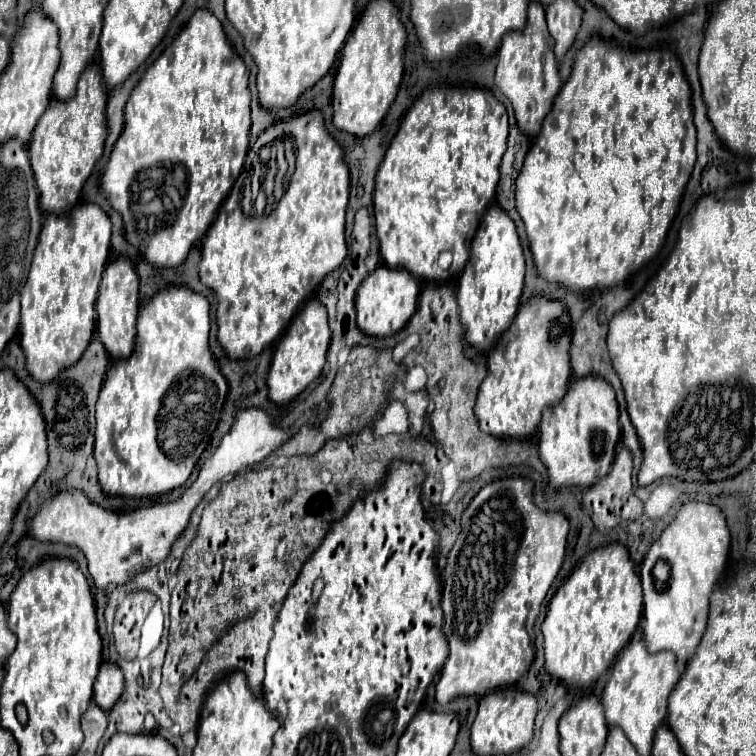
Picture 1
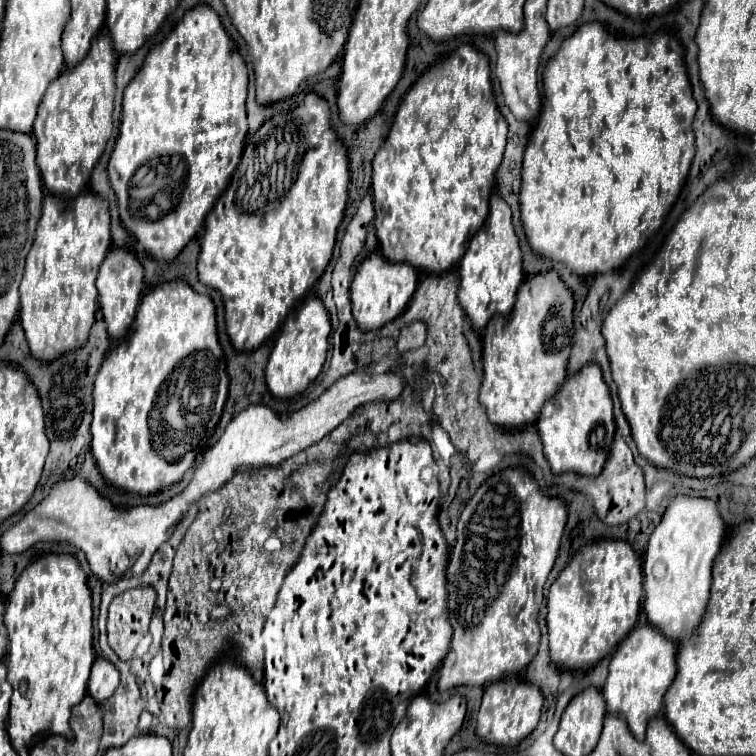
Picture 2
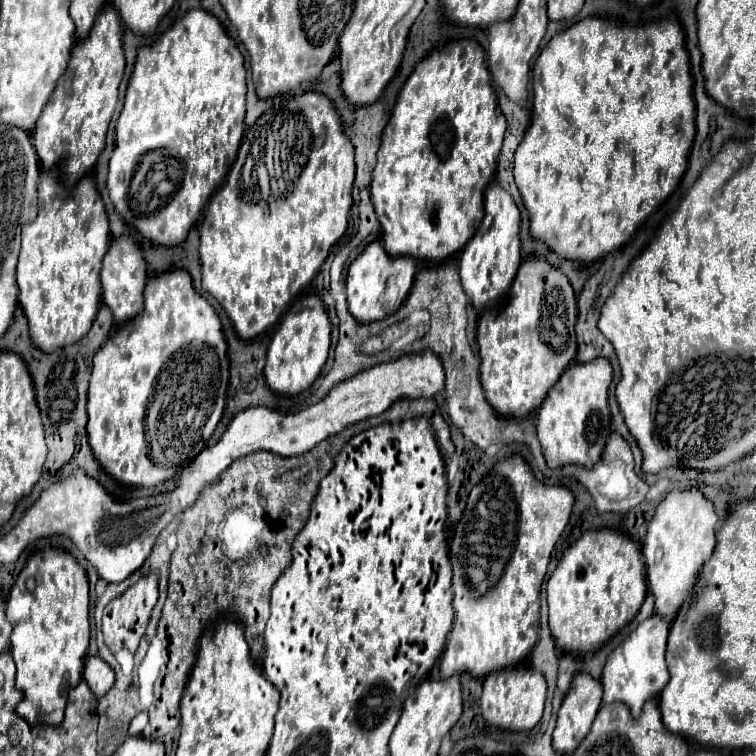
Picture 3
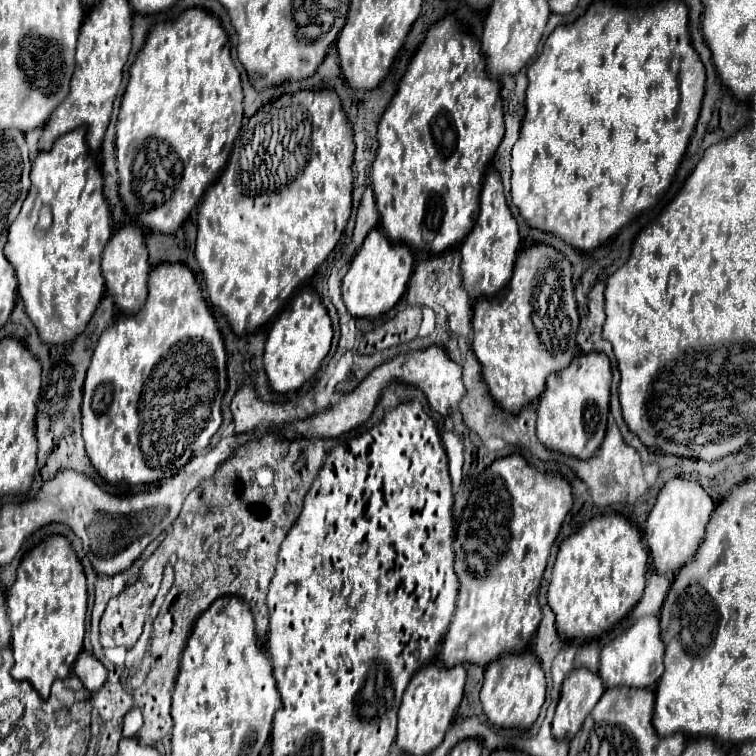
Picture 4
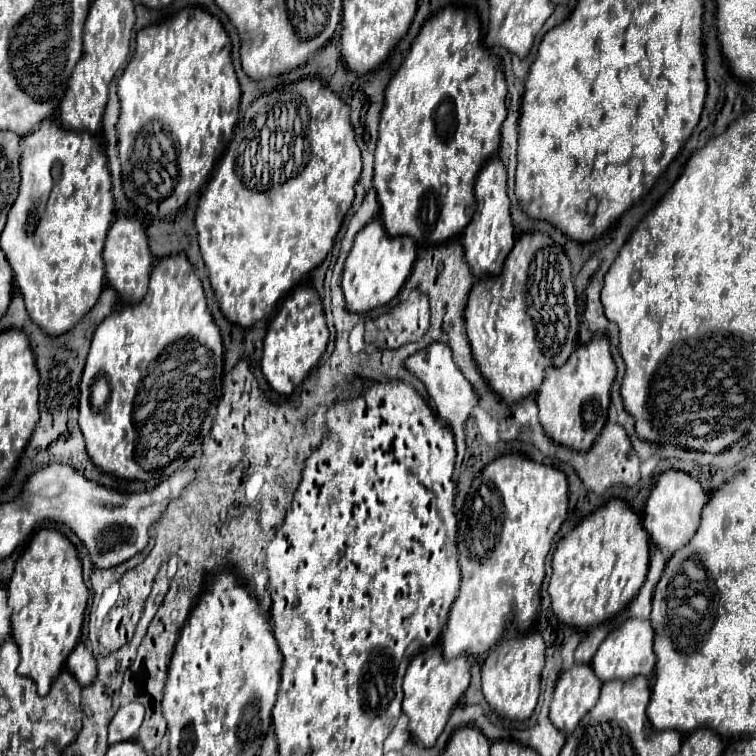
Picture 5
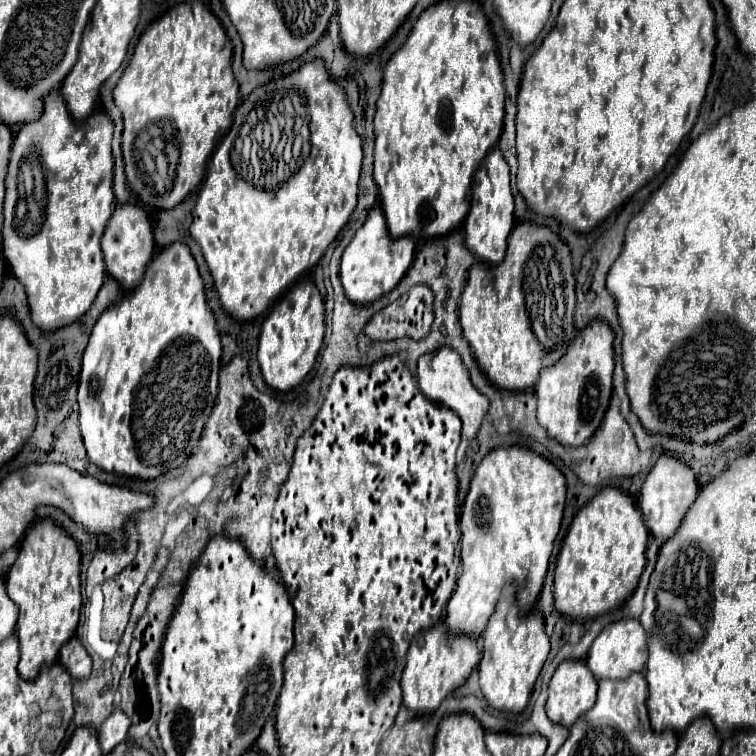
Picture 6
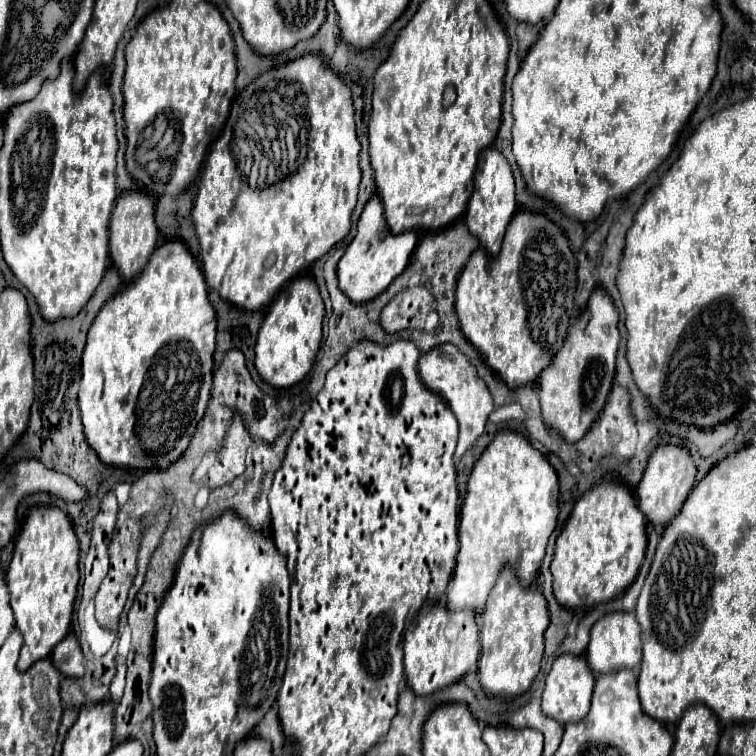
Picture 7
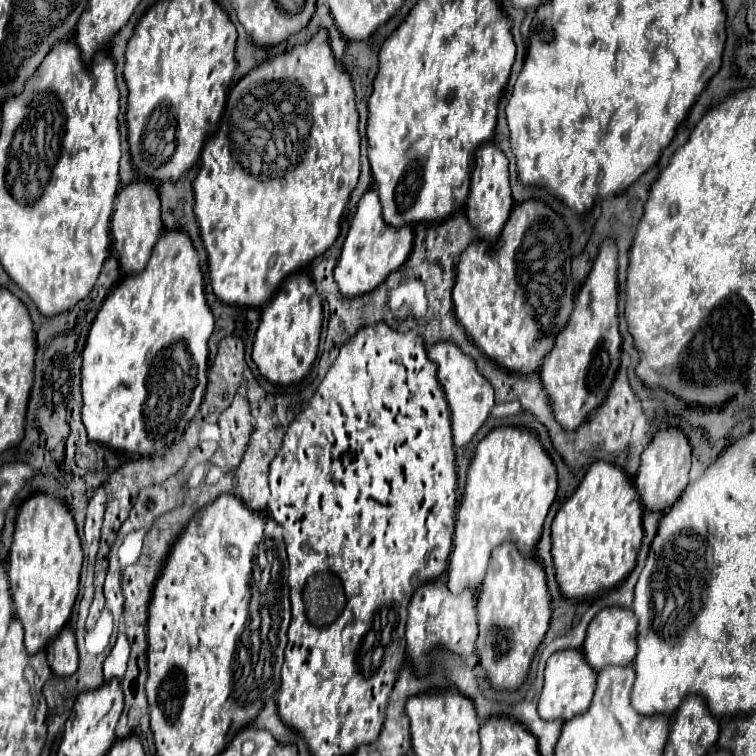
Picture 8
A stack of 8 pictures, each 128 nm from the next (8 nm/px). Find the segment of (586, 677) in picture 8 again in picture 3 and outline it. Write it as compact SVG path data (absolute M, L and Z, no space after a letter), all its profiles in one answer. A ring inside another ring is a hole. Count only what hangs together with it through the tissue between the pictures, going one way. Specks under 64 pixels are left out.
M576 674L558 712L552 744L558 754L574 754L578 744L588 736L600 704L602 684L590 674Z

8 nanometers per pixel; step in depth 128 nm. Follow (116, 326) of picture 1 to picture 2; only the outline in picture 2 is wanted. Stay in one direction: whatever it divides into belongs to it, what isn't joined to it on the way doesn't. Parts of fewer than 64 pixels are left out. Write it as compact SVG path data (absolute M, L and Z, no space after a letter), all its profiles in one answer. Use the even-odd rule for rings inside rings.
M112 248L100 266L100 272L96 278L96 288L100 294L98 302L112 340L122 340L136 316L136 308L140 304L140 294L142 294L142 276L144 276L142 264L126 248Z

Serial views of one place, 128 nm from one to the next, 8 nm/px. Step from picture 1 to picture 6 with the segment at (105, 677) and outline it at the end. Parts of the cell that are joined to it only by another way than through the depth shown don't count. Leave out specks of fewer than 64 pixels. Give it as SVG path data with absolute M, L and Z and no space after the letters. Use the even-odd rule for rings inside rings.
M70 638L60 650L60 662L72 678L82 680L92 672L92 658L78 638Z

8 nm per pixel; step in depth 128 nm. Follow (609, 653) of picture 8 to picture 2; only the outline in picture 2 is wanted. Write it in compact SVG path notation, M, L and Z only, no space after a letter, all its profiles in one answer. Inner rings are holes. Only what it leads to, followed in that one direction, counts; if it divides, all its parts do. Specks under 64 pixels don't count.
M650 624L634 628L612 654L610 674L602 688L606 710L608 714L620 714L638 740L644 740L650 718L658 716L662 710L664 694L676 676L676 654L678 646L662 638Z

